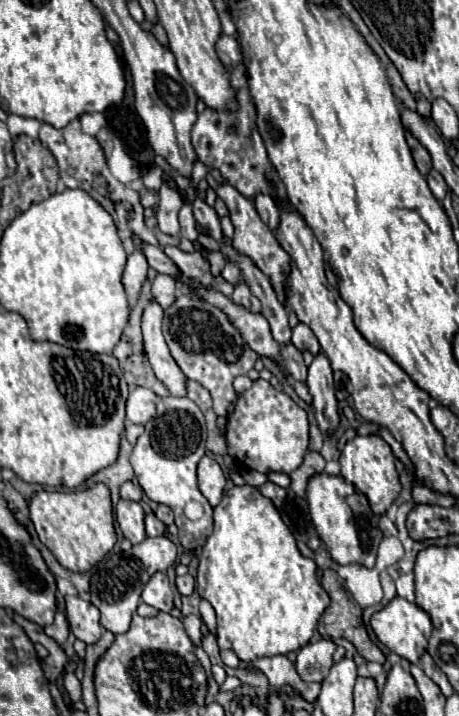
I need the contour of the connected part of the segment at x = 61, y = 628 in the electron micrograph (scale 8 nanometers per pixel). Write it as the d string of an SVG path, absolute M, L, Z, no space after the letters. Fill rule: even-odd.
M57 612L55 622L53 622L51 626L45 626L43 630L45 630L45 634L47 634L49 638L53 638L57 644L63 644L63 642L67 640L67 636L69 636L69 626L67 626L67 618L65 618L65 614Z

